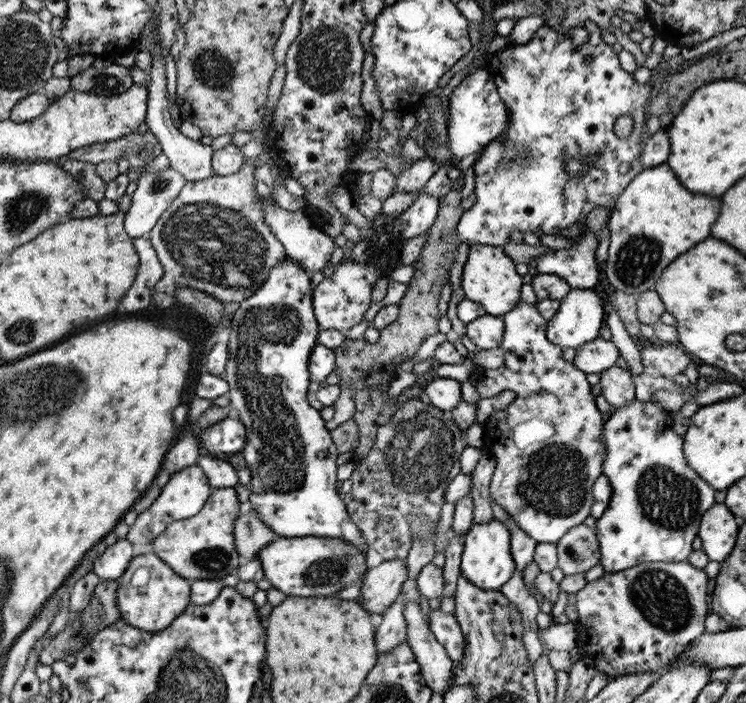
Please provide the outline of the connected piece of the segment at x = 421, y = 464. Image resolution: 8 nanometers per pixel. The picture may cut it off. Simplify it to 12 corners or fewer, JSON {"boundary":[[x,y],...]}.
{"boundary":[[402,397],[344,495],[384,561],[435,527],[466,431]]}

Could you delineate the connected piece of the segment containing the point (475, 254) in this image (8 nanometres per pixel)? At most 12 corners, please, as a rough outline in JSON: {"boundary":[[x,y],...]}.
{"boundary":[[470,245],[462,296],[502,317],[522,301],[503,247]]}

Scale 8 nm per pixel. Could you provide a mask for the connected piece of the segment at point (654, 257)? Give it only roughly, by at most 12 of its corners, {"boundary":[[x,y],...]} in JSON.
{"boundary":[[643,168],[610,218],[604,277],[655,290],[710,236],[720,200]]}

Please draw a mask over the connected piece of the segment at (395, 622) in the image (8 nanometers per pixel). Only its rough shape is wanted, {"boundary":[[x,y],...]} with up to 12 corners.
{"boundary":[[394,602],[377,623],[376,648],[388,652],[404,643],[404,602]]}

